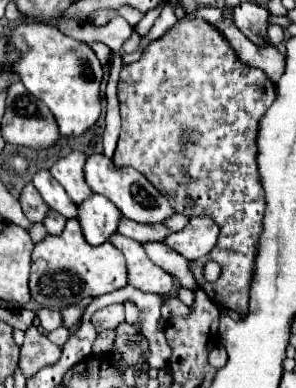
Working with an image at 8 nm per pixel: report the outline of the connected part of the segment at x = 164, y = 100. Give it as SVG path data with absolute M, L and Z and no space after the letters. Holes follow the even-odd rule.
M182 17L176 21L174 27L170 27L160 39L152 41L148 47L144 47L142 57L134 63L128 63L122 67L120 71L120 81L118 81L118 101L120 101L120 115L122 115L122 131L120 131L120 139L118 139L118 147L114 153L114 163L116 167L134 167L136 171L140 171L172 205L172 209L176 213L182 213L186 217L210 217L212 221L216 221L216 225L220 227L220 235L218 235L218 243L216 247L206 255L200 257L198 261L190 261L190 271L194 273L194 279L198 281L198 285L204 289L204 293L218 305L218 307L226 307L230 311L238 311L240 315L246 315L248 309L248 301L250 301L250 277L254 273L254 261L258 255L258 235L262 235L262 213L266 213L266 201L264 201L264 193L262 193L262 183L260 183L260 173L258 173L258 123L264 117L266 109L272 105L276 97L276 85L272 85L272 81L260 71L260 69L252 69L250 65L244 65L238 55L234 53L232 45L228 45L228 39L214 27L210 25L206 19L200 17ZM206 261L216 261L222 267L222 273L218 277L218 281L208 283L202 277L202 267Z

